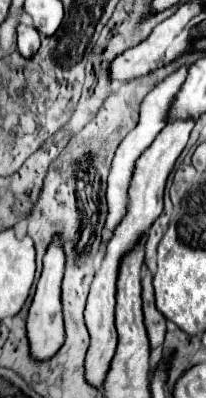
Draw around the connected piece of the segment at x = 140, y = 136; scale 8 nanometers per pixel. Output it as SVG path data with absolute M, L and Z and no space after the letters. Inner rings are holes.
M182 65L180 69L176 69L174 73L170 73L168 77L164 77L160 83L156 83L156 87L144 97L144 101L140 105L138 125L124 137L124 141L118 145L118 149L114 153L112 167L110 167L110 175L108 175L108 189L106 189L108 215L106 215L106 223L104 223L104 231L102 231L102 249L100 251L104 251L106 243L114 235L114 227L118 227L118 223L126 215L126 201L128 201L128 189L130 189L130 179L132 179L134 163L136 163L138 155L142 155L142 151L146 151L152 145L152 141L156 139L156 135L166 127L168 115L170 115L170 109L172 109L172 101L174 101L176 93L180 91L182 83L186 81L186 73L188 73L188 65Z

